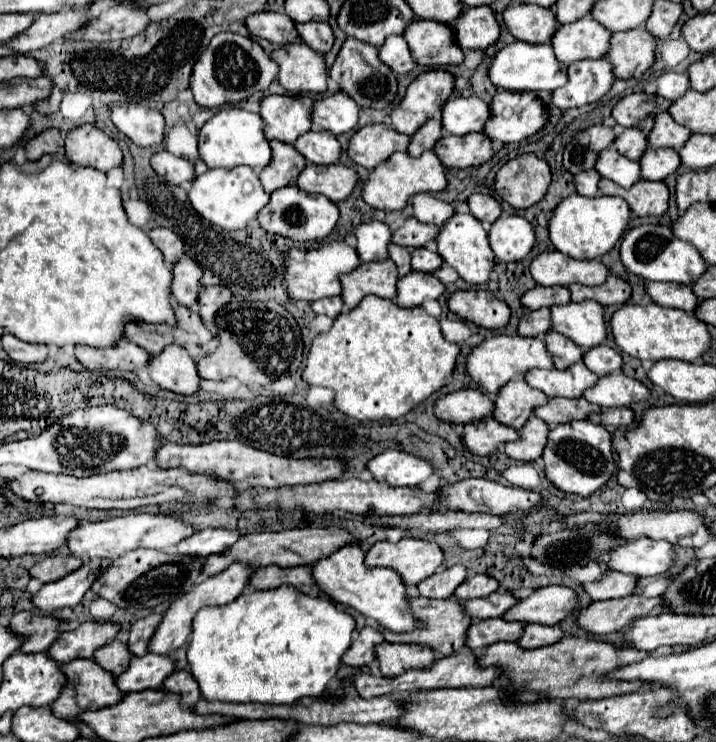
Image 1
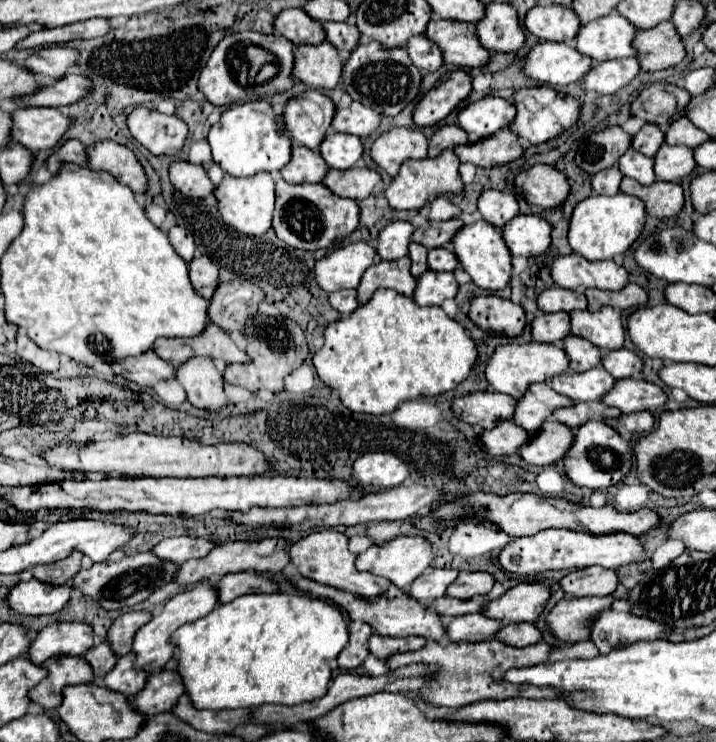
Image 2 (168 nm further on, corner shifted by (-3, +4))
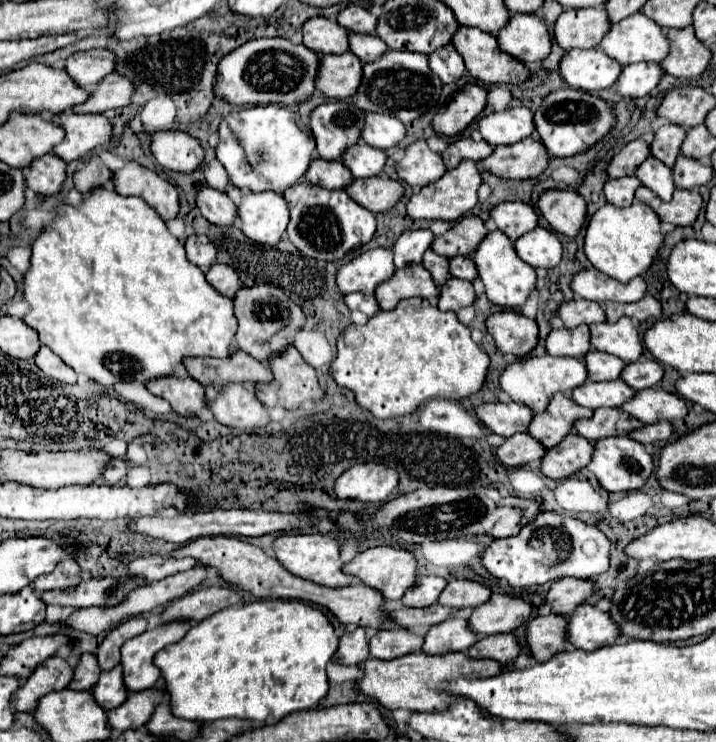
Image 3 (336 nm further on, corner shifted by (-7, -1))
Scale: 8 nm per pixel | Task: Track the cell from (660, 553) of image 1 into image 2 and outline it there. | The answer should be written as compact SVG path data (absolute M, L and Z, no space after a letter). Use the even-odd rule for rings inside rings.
M550 528L544 532L538 532L534 536L518 538L516 542L510 542L502 548L500 566L514 574L538 574L544 570L556 570L556 568L586 568L586 566L604 566L604 568L620 568L634 562L646 560L646 550L642 542L630 534L604 534L594 536L588 532L572 532L572 530L558 530Z

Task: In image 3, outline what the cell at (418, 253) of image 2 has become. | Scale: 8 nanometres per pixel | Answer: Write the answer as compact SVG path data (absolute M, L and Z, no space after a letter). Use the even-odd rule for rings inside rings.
M432 249L426 251L422 265L432 273L436 285L444 285L444 283L448 281L448 277L450 277L450 271L448 271L448 259L436 255Z

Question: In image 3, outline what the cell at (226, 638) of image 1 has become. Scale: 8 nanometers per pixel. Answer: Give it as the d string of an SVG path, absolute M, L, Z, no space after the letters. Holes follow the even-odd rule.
M254 601L222 609L194 623L178 643L156 653L154 665L162 671L174 717L202 723L232 717L262 725L276 723L294 711L314 709L326 697L326 665L336 649L338 637L320 609L300 601Z

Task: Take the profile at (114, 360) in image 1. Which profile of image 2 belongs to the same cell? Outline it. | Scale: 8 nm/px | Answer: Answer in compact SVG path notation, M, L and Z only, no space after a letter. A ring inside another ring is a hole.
M154 350L142 352L142 356L134 356L130 360L122 360L122 364L110 364L112 372L124 376L140 386L152 386L158 380L174 378L174 368L156 356Z

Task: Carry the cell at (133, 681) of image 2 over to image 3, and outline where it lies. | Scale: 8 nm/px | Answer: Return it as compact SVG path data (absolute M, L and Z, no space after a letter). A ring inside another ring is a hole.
M116 665L110 671L102 671L98 683L94 685L94 689L90 691L94 701L104 709L110 711L118 705L122 705L128 697L128 691L122 685L122 669L120 665Z

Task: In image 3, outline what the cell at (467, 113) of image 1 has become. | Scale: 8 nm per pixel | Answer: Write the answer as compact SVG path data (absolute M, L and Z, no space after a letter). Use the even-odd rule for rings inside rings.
M514 107L482 117L478 129L490 145L512 145L534 133L534 113L528 107Z

